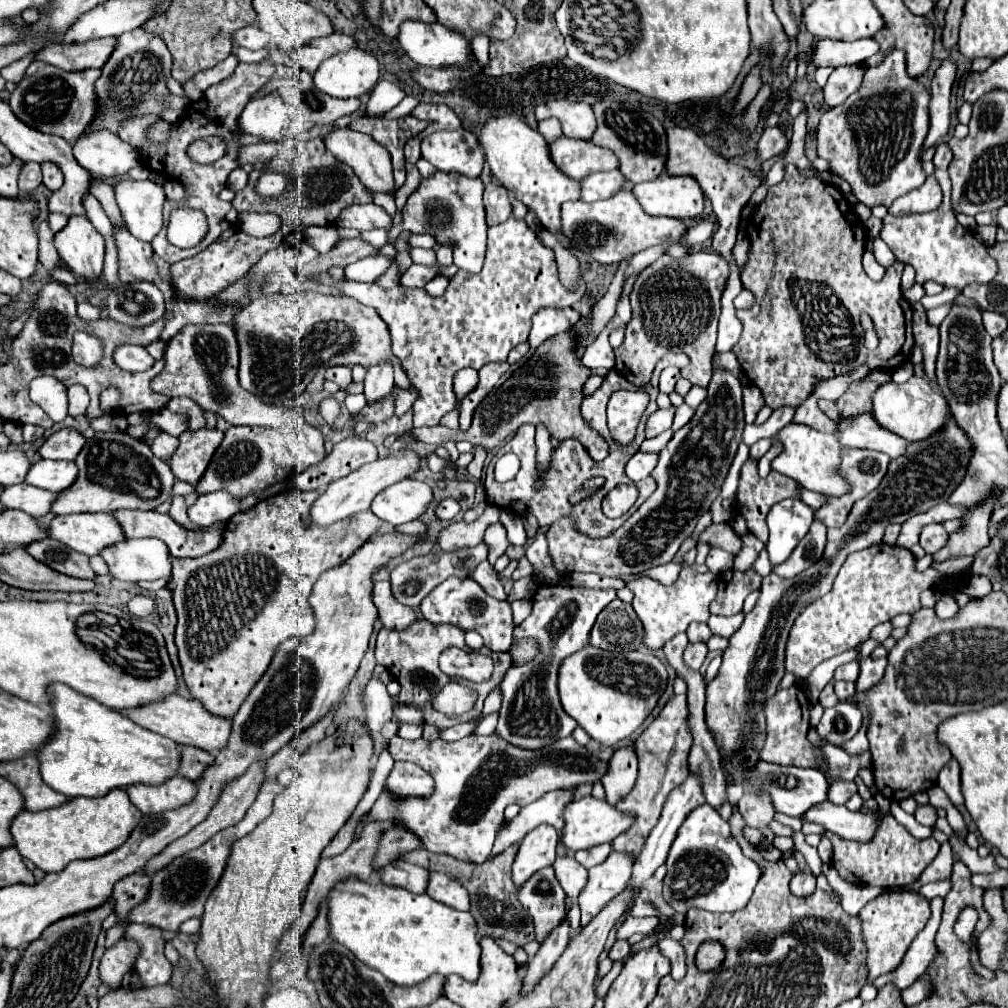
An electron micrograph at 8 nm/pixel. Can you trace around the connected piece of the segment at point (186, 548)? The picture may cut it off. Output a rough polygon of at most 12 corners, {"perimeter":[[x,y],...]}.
{"perimeter":[[116,511],[124,533],[162,539],[172,557],[202,557],[220,529],[190,531],[156,511]]}

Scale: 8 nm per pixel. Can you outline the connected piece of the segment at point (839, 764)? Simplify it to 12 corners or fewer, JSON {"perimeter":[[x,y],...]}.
{"perimeter":[[824,747],[826,777],[852,781],[870,767],[870,753],[850,757],[838,747]]}

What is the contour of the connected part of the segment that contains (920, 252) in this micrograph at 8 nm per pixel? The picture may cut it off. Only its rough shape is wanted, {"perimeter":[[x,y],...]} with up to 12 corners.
{"perimeter":[[936,145],[936,211],[886,215],[880,237],[916,283],[964,289],[998,271],[956,221],[948,165]]}

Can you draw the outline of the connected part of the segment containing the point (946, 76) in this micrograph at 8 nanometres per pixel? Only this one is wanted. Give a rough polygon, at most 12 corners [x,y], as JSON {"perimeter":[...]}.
{"perimeter":[[954,59],[936,69],[930,89],[930,133],[924,149],[950,127]]}

